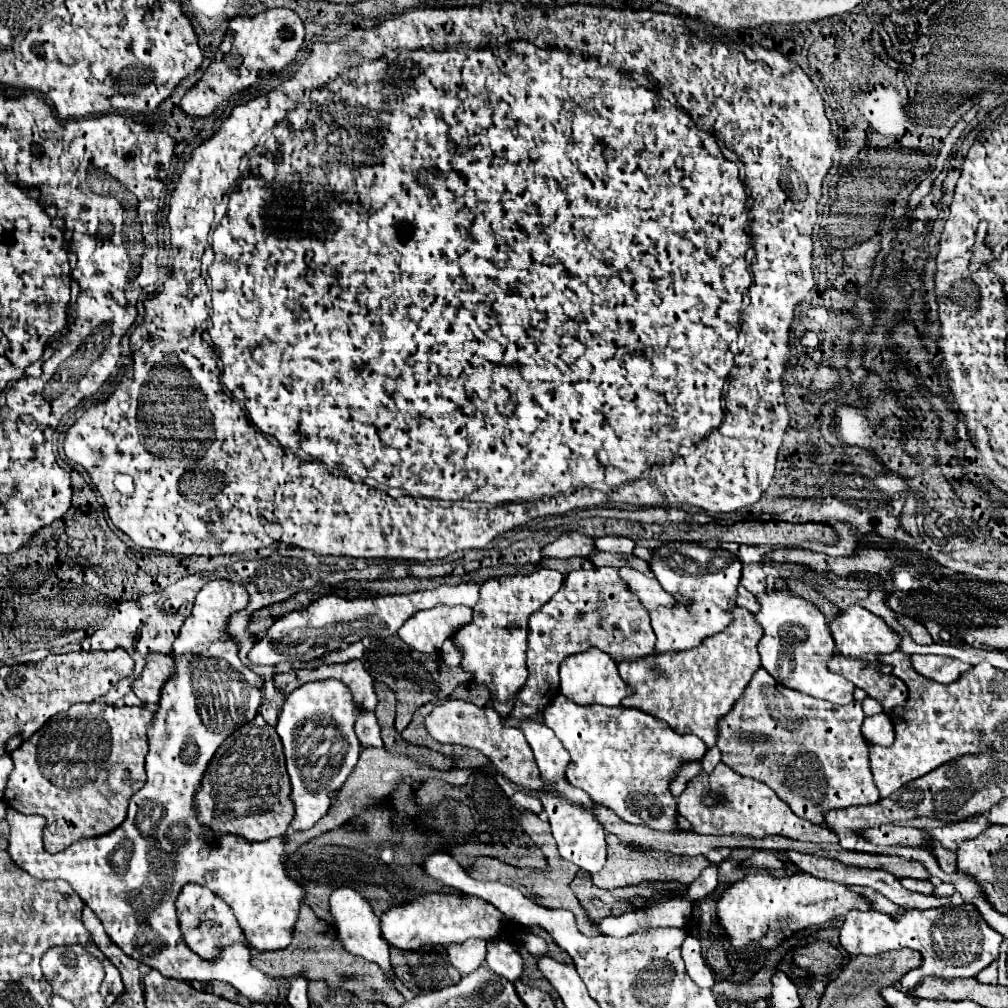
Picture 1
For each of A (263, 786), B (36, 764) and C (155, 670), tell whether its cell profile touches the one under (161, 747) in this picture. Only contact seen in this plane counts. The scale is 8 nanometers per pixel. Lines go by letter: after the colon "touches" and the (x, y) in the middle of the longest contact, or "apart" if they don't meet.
A: touches (205, 769)
B: touches (100, 834)
C: touches (167, 677)

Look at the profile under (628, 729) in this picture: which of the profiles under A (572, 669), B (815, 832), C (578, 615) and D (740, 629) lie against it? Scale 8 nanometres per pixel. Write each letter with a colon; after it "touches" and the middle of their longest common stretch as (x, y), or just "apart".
A: touches (587, 704)
B: touches (676, 806)
C: touches (546, 706)
D: touches (666, 723)

